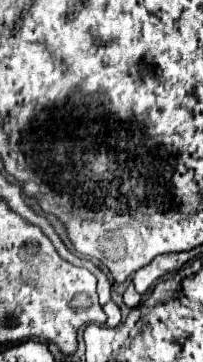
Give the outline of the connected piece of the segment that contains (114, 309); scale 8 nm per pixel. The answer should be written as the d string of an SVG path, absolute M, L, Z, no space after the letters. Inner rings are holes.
M108 302L108 304L104 304L102 308L104 308L106 316L108 316L106 326L108 326L108 328L116 328L116 326L120 324L120 308L118 308L114 302Z

